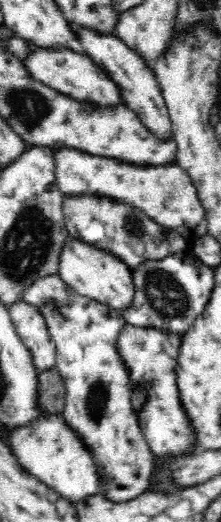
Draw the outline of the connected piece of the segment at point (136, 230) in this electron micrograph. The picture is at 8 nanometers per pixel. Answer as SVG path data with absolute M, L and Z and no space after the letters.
M98 196L63 198L63 216L70 238L114 254L131 270L148 260L161 260L190 250L191 242L176 230L165 228L144 212L110 198Z

